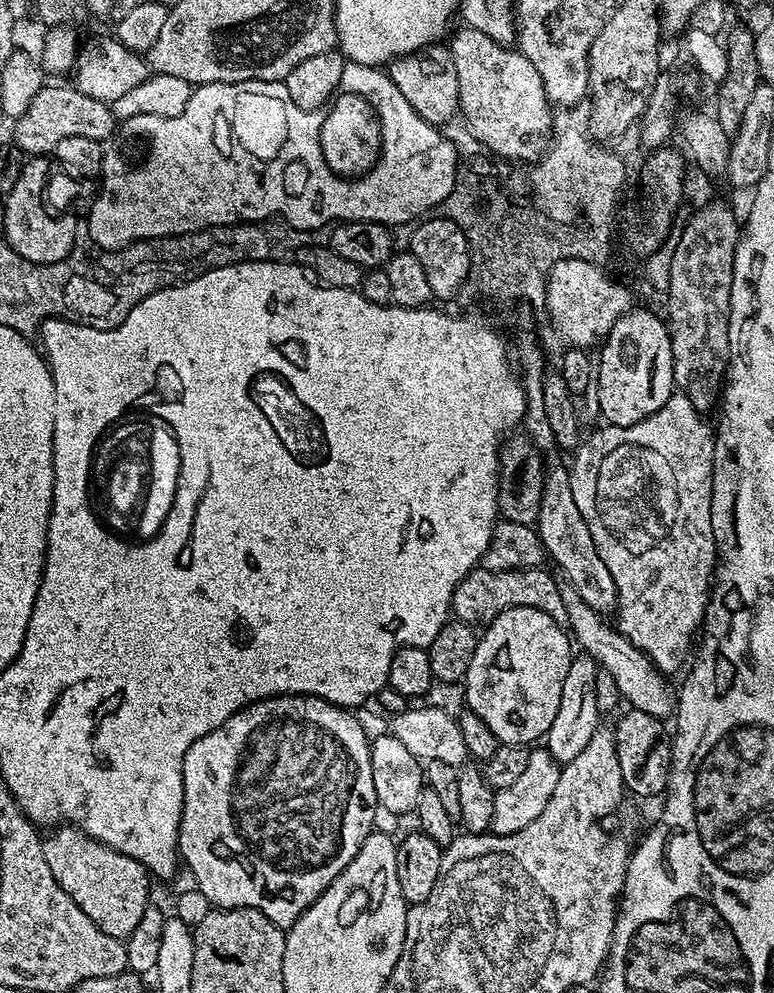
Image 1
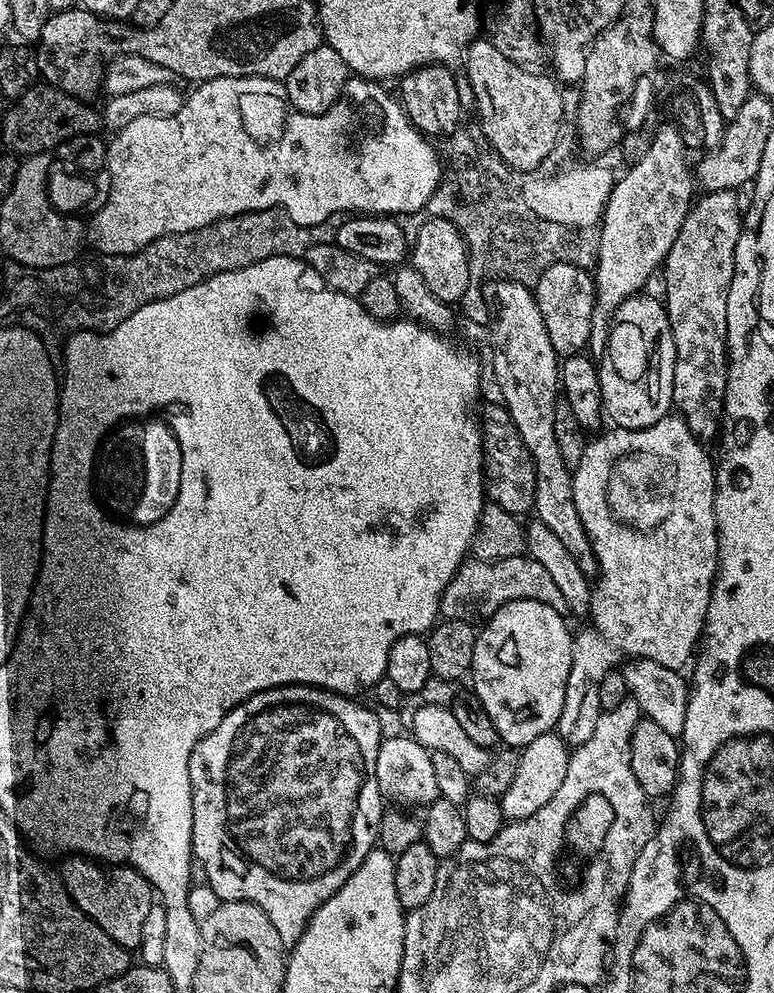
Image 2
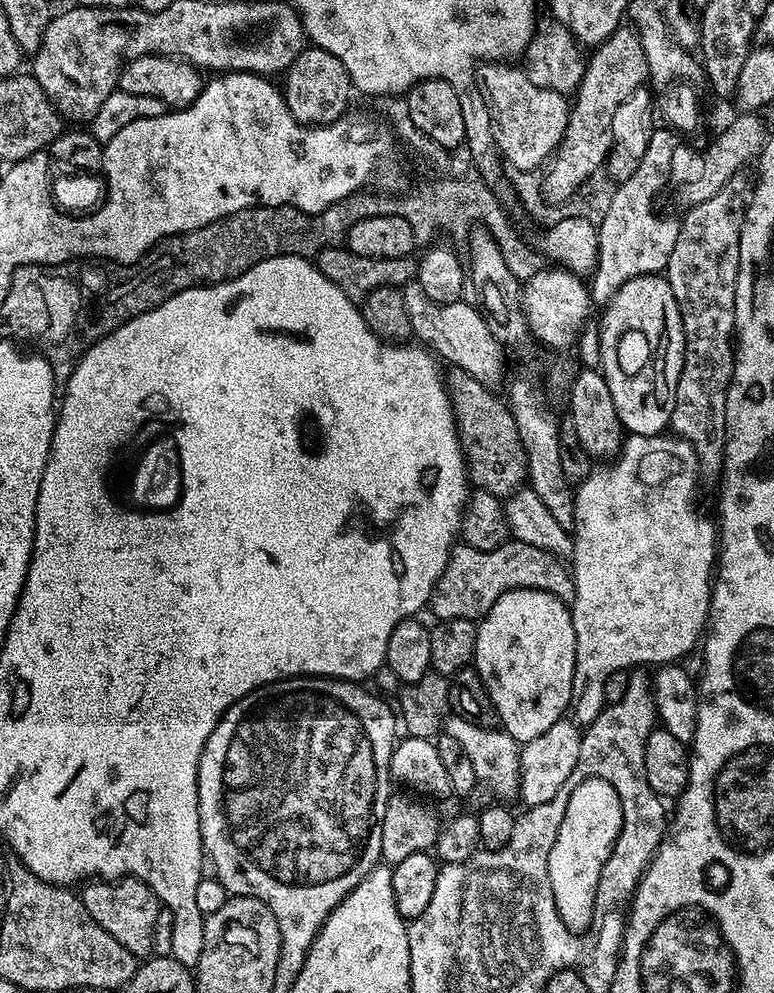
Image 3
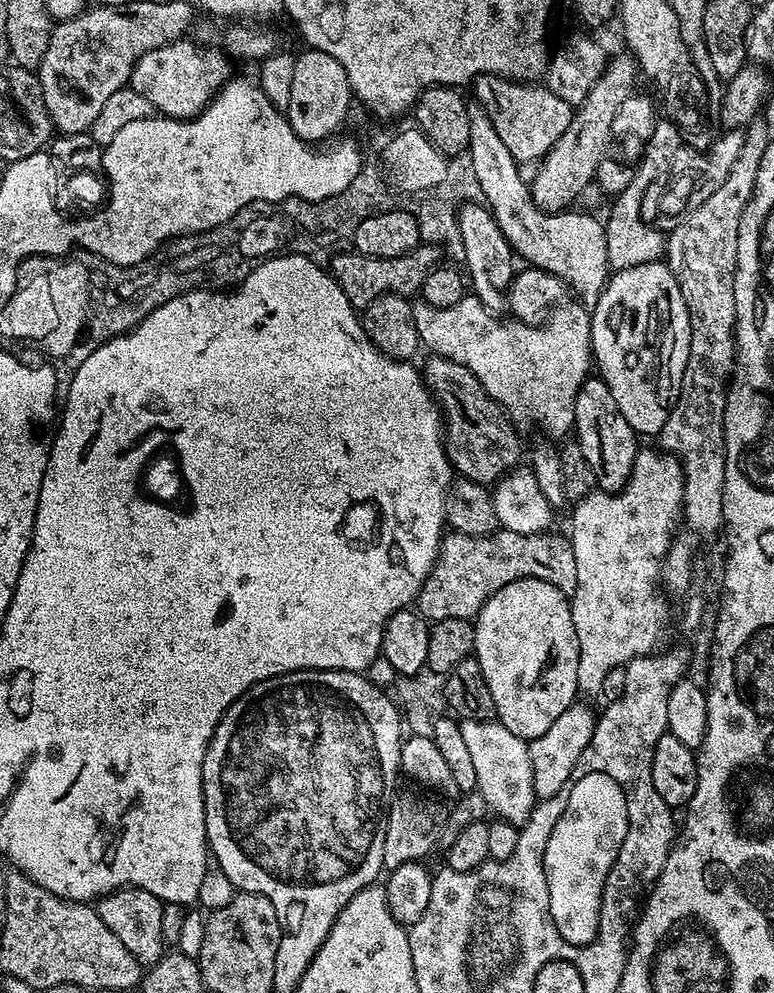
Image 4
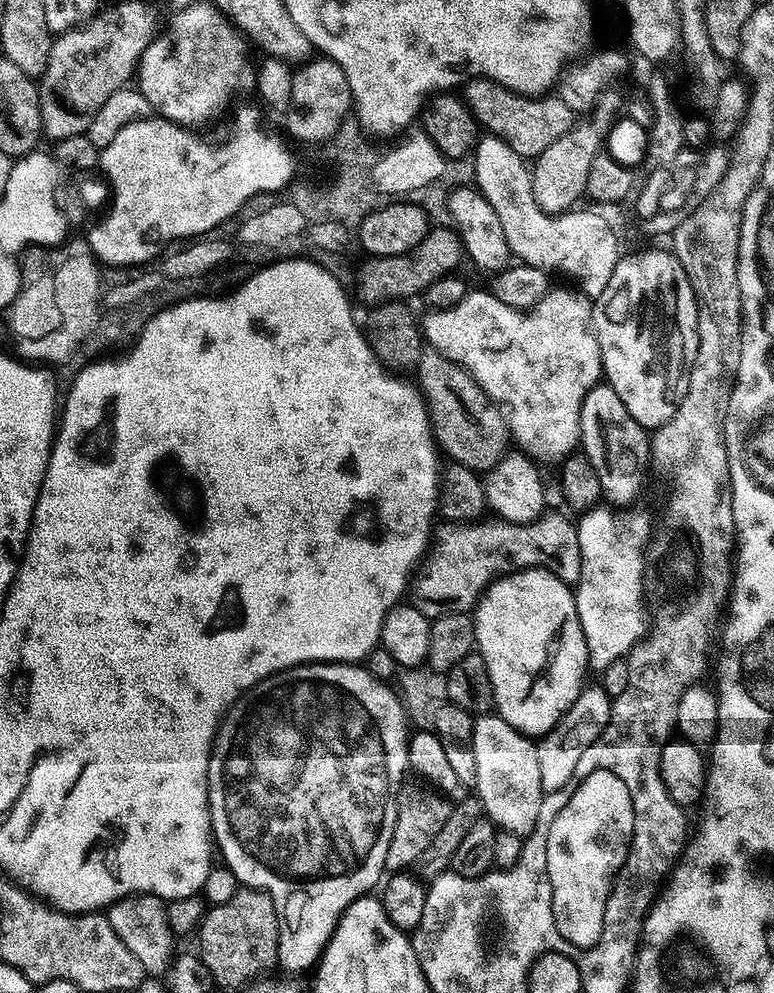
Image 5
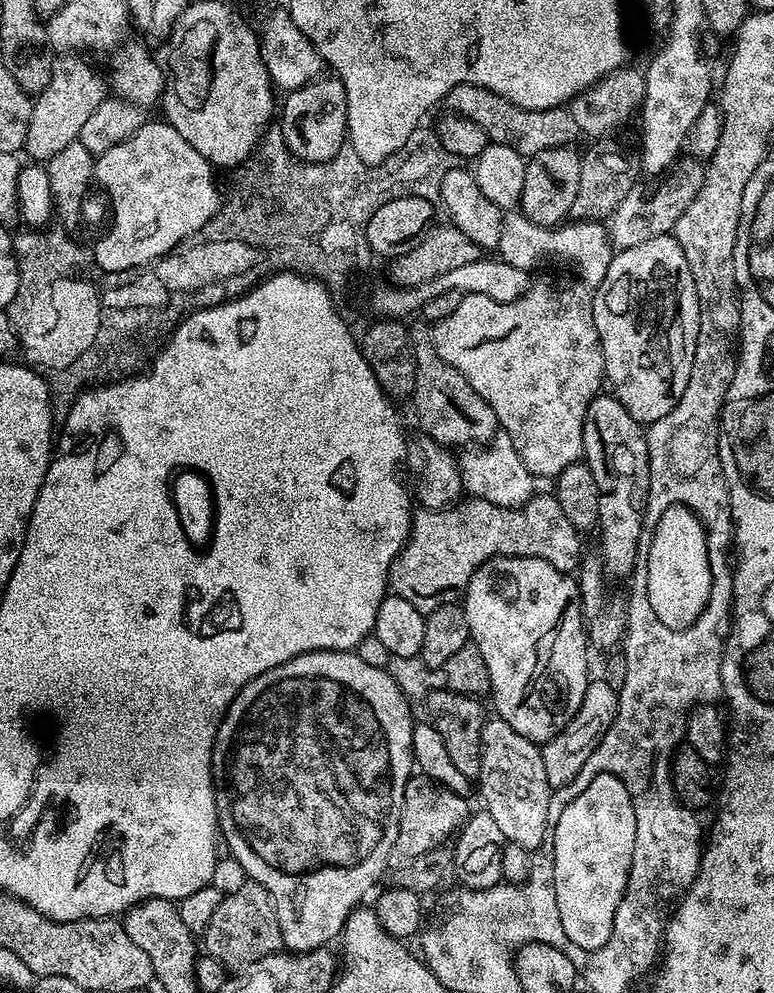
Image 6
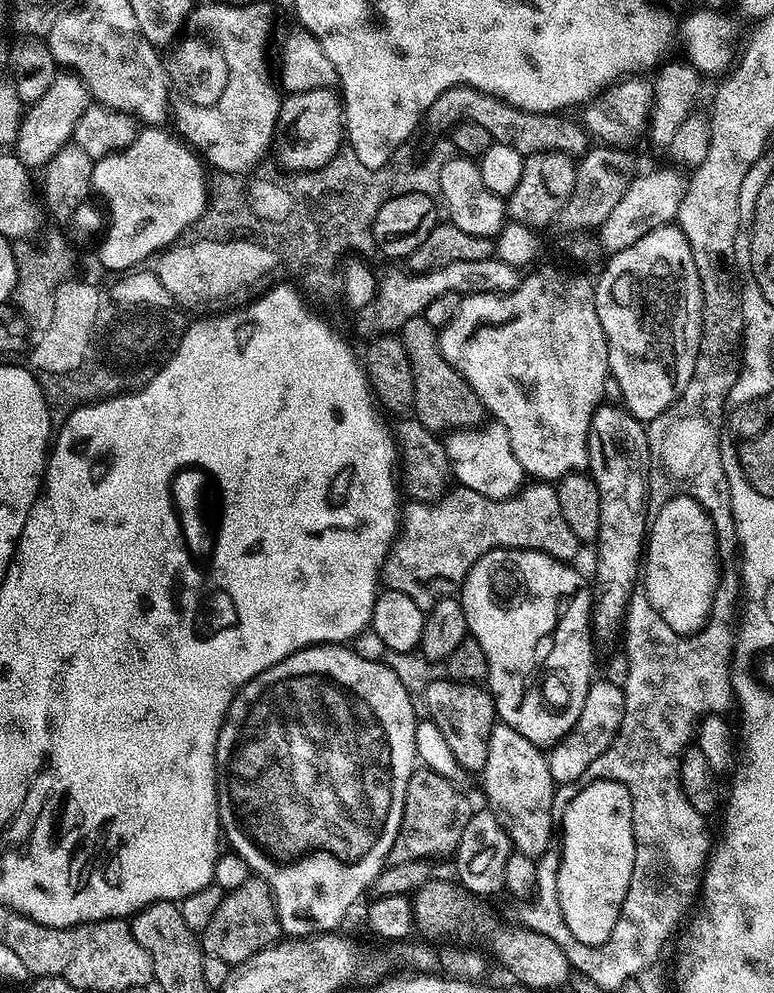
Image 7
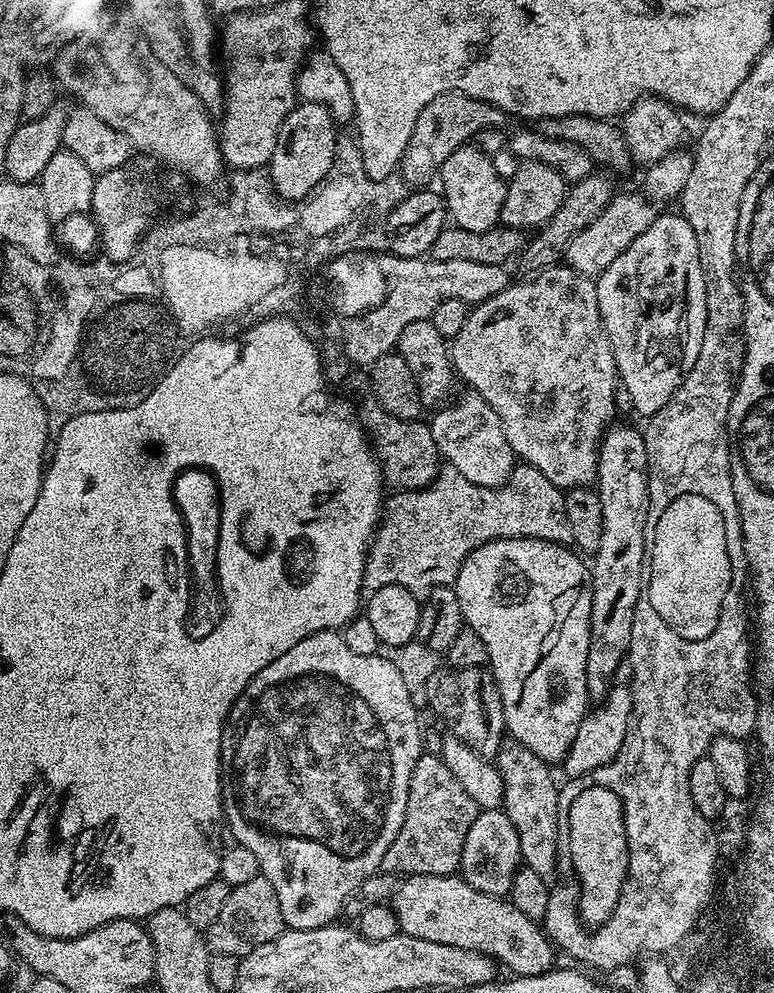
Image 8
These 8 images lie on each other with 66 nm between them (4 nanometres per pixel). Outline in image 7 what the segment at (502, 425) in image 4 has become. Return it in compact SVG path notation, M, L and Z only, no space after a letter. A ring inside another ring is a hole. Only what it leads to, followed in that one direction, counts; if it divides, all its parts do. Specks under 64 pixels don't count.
M423 314L410 318L400 327L398 337L405 347L409 358L410 370L413 371L414 398L412 408L415 419L430 431L440 434L445 430L464 430L469 426L476 426L480 419L485 419L486 413L483 404L474 394L460 374L446 362L440 352L440 334L430 322L426 322Z

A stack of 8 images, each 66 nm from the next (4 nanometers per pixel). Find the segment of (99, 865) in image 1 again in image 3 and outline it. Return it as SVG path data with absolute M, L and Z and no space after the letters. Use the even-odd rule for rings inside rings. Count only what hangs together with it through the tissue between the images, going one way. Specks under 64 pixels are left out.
M121 876L114 880L93 879L83 885L84 892L79 897L84 908L110 934L110 938L118 938L126 950L130 950L138 958L144 958L152 952L154 942L154 922L158 922L158 914L162 907L160 900L146 886L146 882L135 880L132 876Z

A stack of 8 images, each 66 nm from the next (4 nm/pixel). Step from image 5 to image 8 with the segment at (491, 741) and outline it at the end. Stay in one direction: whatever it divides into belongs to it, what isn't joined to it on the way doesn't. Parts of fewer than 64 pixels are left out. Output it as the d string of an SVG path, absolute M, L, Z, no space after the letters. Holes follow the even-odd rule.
M519 746L508 747L501 747L498 757L500 774L504 777L502 811L514 822L514 830L518 830L521 861L548 878L558 868L556 840L562 836L558 784L552 781L549 765L542 758Z

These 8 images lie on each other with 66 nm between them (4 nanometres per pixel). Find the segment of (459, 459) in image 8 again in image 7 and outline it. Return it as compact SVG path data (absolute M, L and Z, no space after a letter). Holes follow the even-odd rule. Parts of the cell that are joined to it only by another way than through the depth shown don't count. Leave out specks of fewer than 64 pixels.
M495 422L487 424L489 425L484 433L456 430L447 435L449 436L448 440L446 438L449 469L461 487L475 490L478 494L485 494L488 498L504 500L520 490L526 473L513 455L510 438L505 428Z

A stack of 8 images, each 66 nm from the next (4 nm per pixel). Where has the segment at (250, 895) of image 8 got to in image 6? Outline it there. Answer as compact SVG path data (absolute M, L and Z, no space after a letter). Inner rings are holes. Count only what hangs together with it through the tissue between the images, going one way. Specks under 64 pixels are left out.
M245 879L242 887L234 890L234 894L222 898L202 937L203 951L232 970L239 970L246 964L253 964L258 958L281 951L283 943L284 935L272 895L262 885L249 879Z

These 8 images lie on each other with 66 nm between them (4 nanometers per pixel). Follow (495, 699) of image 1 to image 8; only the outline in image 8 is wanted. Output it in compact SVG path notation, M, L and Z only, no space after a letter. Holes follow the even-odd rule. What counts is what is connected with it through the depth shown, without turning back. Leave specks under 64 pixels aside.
M502 538L501 540L491 540L486 542L482 546L478 546L470 555L466 558L466 562L462 562L462 570L458 570L458 578L455 582L456 593L458 594L458 606L462 606L462 614L464 615L464 622L467 627L474 630L474 634L478 634L478 638L482 638L482 642L486 642L486 654L488 655L487 667L492 673L492 677L496 679L496 685L498 690L502 694L502 710L504 711L504 726L509 737L512 736L517 745L526 750L530 750L538 758L542 758L545 764L549 766L559 765L563 761L564 756L570 750L570 746L574 742L574 734L578 734L578 726L582 723L585 716L590 711L590 701L588 698L588 691L586 690L586 654L588 653L588 647L590 646L590 610L592 609L592 573L587 563L583 564L579 560L581 557L577 555L571 547L563 544L555 544L554 542L546 542L545 540L535 540L534 538Z

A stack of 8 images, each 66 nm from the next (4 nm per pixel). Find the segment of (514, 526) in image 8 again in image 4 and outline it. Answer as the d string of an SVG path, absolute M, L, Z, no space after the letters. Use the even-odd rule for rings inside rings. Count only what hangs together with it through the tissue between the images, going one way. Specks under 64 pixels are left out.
M503 527L491 536L467 536L455 530L449 531L441 540L434 566L420 588L420 615L429 622L446 618L472 620L479 616L488 598L502 590L502 586L527 576L550 582L558 586L558 590L571 594L578 586L578 562L574 558L571 539L554 531L525 536Z

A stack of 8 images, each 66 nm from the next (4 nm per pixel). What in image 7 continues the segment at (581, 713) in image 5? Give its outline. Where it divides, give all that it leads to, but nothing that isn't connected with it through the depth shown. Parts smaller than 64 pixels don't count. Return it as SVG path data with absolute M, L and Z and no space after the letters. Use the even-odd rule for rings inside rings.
M605 678L593 679L588 687L586 702L582 702L582 714L578 714L578 722L574 722L572 729L557 744L553 744L547 753L550 774L557 785L569 784L586 774L586 766L590 766L590 762L594 762L594 758L601 756L614 742L623 713L624 689L614 686Z

